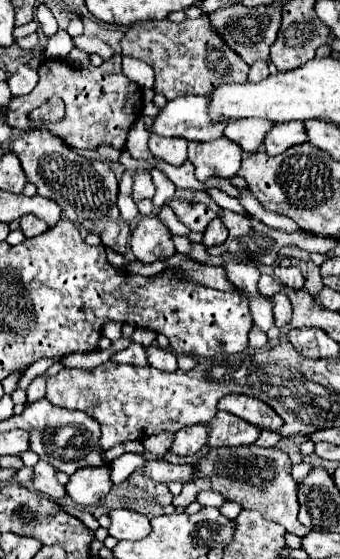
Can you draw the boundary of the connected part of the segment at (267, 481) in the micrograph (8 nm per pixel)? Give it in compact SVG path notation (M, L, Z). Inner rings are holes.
M262 447L212 449L208 457L196 463L198 477L194 479L194 483L184 485L182 493L174 497L172 503L174 507L186 507L194 501L198 491L214 489L214 491L220 491L228 501L236 501L244 509L256 509L268 521L284 525L288 533L304 537L308 535L308 529L298 521L298 489L292 479L290 467L292 463L288 455L276 447L270 447L270 449L262 449Z

